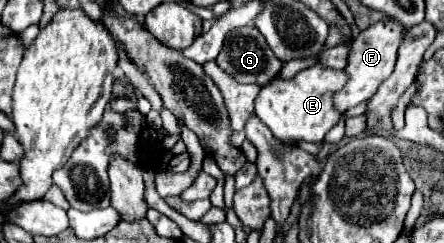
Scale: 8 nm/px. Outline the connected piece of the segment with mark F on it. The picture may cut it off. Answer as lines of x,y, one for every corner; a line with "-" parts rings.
393,18
379,20
379,22
371,24
369,28
365,28
363,32
359,32
355,42
351,44
349,64
345,68
345,72
349,74
349,82
345,84
345,88
341,92
335,94
335,108
339,112
345,112
351,106
357,106
357,104
369,100
373,96
373,92
377,92
381,82
391,76
391,72
395,68
395,60
397,60
397,48
403,40
403,32
405,32
405,28
401,26
401,22
393,20

